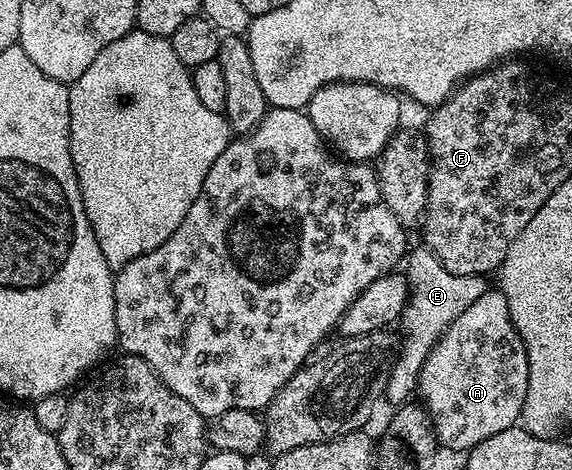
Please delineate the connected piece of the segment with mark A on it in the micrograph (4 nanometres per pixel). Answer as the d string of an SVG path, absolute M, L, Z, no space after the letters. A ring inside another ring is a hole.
M487 288L484 296L480 296L480 300L476 300L476 304L464 308L464 312L460 312L458 319L444 331L440 340L432 348L432 352L428 352L428 360L424 360L422 371L418 377L416 394L421 405L425 406L427 414L432 416L434 433L437 434L439 443L445 449L447 446L450 450L469 452L476 444L480 444L480 440L488 440L488 436L496 436L496 432L504 432L509 426L515 425L521 419L524 400L528 396L528 356L524 344L512 324L512 316L508 312L508 300L502 294L501 289Z

